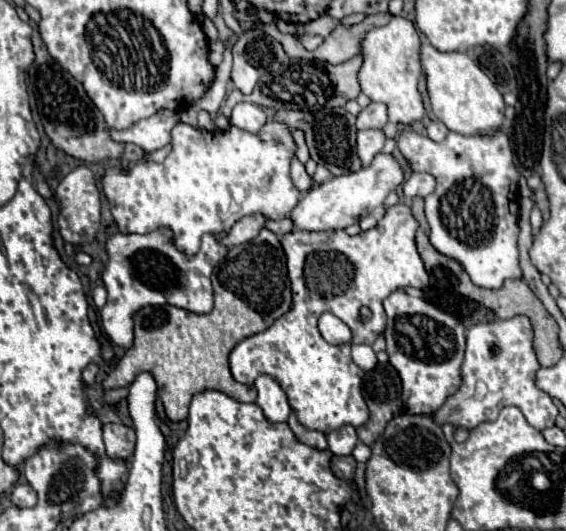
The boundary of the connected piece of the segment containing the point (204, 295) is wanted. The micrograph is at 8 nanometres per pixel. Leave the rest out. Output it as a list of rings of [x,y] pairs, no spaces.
[[[110,224],[106,228],[108,264],[102,274],[104,288],[108,290],[108,302],[100,310],[102,330],[108,338],[122,348],[130,348],[134,316],[146,306],[172,304],[194,314],[208,314],[214,308],[210,284],[212,270],[230,250],[222,244],[224,236],[226,232],[204,234],[200,250],[194,256],[188,256],[174,246],[170,228],[158,228],[148,234],[126,234],[116,224]]]

